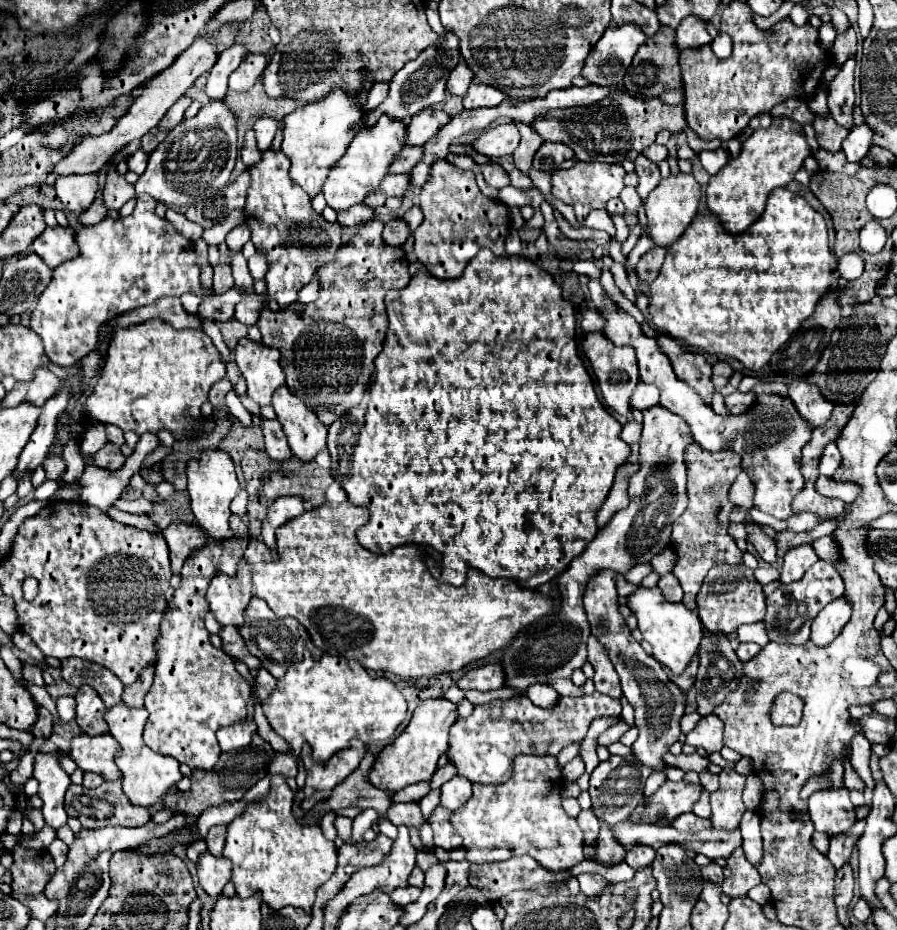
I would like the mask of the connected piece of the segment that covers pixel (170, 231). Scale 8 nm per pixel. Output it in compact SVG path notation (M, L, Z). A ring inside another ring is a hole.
M140 195L136 209L128 217L106 217L98 225L82 227L76 231L76 243L80 247L80 255L72 261L66 261L54 269L52 281L46 291L38 297L38 305L30 315L30 329L40 335L44 351L52 359L52 363L60 367L70 367L84 353L90 353L98 345L98 329L104 321L110 321L118 315L130 313L136 307L154 303L160 297L180 297L184 293L194 293L200 301L216 295L214 291L206 293L200 281L200 263L196 261L196 253L192 243L184 239L176 227L156 215L156 203L148 195Z

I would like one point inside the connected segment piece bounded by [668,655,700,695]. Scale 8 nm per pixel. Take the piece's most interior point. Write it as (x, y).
(685, 680)

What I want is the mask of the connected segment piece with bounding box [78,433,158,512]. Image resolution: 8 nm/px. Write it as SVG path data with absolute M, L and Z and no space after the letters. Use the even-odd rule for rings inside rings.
M140 435L140 441L136 445L134 455L128 456L124 467L120 471L104 471L98 469L96 465L86 465L84 475L80 477L80 494L83 503L98 507L98 509L106 512L106 509L112 507L112 501L120 497L122 489L128 485L130 477L134 473L138 473L144 457L148 453L152 453L158 447L158 437L156 435Z

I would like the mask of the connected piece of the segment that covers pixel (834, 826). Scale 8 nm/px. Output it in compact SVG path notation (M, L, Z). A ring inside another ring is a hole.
M822 789L808 799L808 813L814 829L824 833L828 839L848 835L856 823L856 813L850 803L850 791L844 789Z

